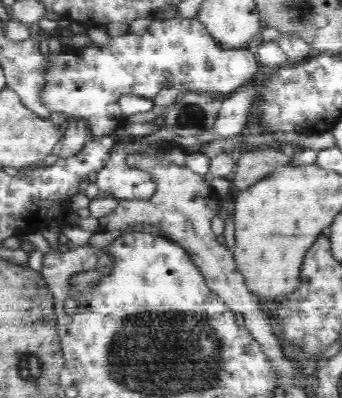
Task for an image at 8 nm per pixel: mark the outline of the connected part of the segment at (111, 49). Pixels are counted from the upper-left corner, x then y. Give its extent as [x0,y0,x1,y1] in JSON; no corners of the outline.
[41,18,262,139]

